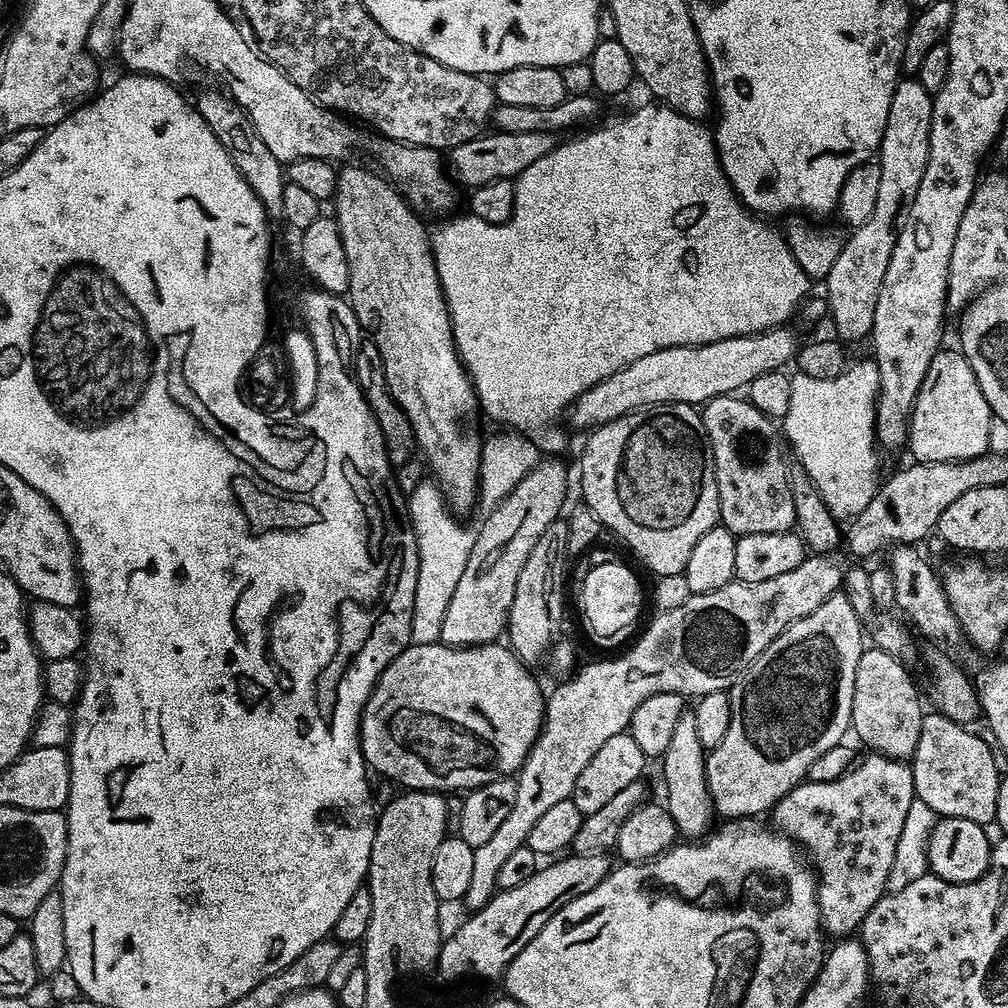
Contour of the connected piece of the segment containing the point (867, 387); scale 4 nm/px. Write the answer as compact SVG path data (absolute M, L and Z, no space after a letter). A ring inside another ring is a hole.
M867 359L849 363L838 378L793 375L790 410L786 410L782 421L783 435L790 448L792 443L800 459L799 467L820 492L830 514L837 518L854 518L866 510L878 487L876 394L880 375L875 359Z

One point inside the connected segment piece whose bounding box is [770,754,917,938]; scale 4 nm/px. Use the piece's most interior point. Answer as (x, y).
(851, 826)

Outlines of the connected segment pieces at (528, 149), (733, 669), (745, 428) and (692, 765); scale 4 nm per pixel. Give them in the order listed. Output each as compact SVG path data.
M488 130L475 136L470 142L462 142L451 149L449 156L452 157L449 160L447 157L446 164L450 169L451 179L457 185L465 184L465 189L471 190L478 186L486 186L486 182L512 180L520 176L522 170L526 170L526 166L534 166L538 158L550 154L550 150L554 150L557 143L557 137L550 132L510 134L499 130Z
M812 554L804 559L802 566L794 566L790 574L778 574L778 578L769 578L767 582L733 582L713 592L689 595L685 604L676 604L666 609L661 616L654 617L648 629L641 634L640 641L629 652L622 653L617 660L596 660L586 665L580 673L577 671L569 675L565 679L569 680L558 685L552 693L549 691L544 705L544 727L540 729L540 737L534 742L515 777L514 806L510 806L510 814L506 814L498 831L485 844L474 848L474 878L470 878L470 890L466 897L469 909L486 906L488 899L496 895L498 869L506 863L506 858L510 858L514 850L527 845L530 829L538 823L542 814L546 814L546 810L550 810L550 806L571 797L574 782L578 782L578 774L586 770L590 758L598 754L606 738L614 738L614 734L629 731L634 710L638 710L638 706L642 706L648 696L677 692L685 698L699 698L711 692L731 689L755 662L758 654L762 654L762 650L766 650L766 646L778 638L778 634L786 631L798 618L806 618L806 614L818 610L826 598L841 591L846 568L836 558L832 554Z
M740 394L714 397L713 400L703 405L702 415L708 435L706 443L712 454L716 481L718 482L719 523L731 532L735 532L737 536L793 531L796 511L792 497L790 467L788 468L787 462L784 461L785 445L782 443L777 421L762 414L762 410L758 410Z
M685 709L682 717L678 718L673 737L660 757L660 763L662 763L660 777L665 782L667 790L664 805L674 818L677 831L688 840L703 837L711 827L709 824L712 816L714 817L714 809L709 794L708 777L705 774L707 753L699 741L693 709Z

